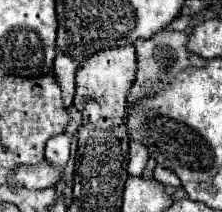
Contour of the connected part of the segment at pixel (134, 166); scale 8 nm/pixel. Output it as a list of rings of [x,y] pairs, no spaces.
[[[131,140],[129,146],[131,146],[131,150],[129,150],[129,156],[131,156],[131,160],[129,160],[129,174],[131,176],[141,176],[145,164],[149,160],[149,152],[137,140]]]

